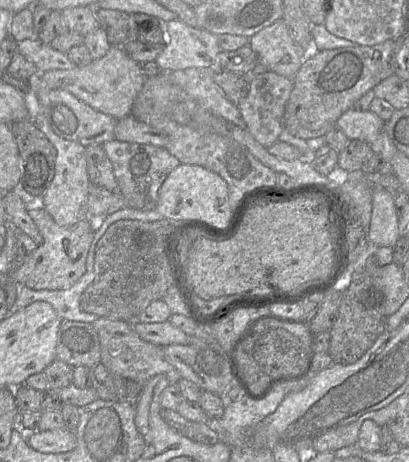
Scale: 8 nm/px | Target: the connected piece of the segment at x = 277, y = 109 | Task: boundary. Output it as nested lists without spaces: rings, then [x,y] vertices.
[[[272,71],[255,72],[249,75],[248,94],[239,101],[237,107],[249,133],[265,148],[276,143],[284,129],[285,106],[292,88],[292,78],[281,76]]]

